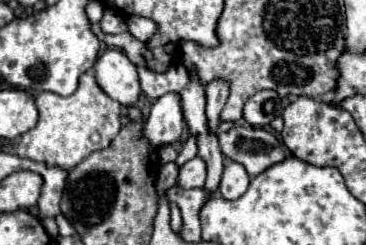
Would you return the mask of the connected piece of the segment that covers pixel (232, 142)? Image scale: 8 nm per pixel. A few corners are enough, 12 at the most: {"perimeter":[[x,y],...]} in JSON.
{"perimeter":[[262,127],[218,133],[222,153],[250,177],[290,157]]}

